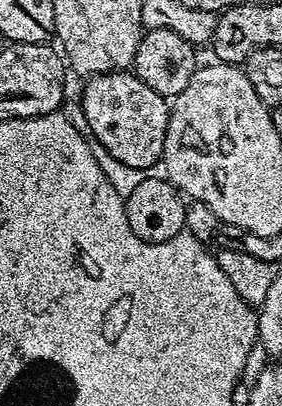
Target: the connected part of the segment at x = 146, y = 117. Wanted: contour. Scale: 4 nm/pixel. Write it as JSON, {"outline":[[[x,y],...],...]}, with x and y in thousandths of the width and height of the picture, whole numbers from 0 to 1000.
{"outline":[[[475,177],[344,182],[298,202],[309,204],[294,212],[287,249],[319,337],[433,401],[532,421],[535,409],[578,384],[596,244],[543,227],[543,217],[528,217],[528,207],[504,202]]]}

